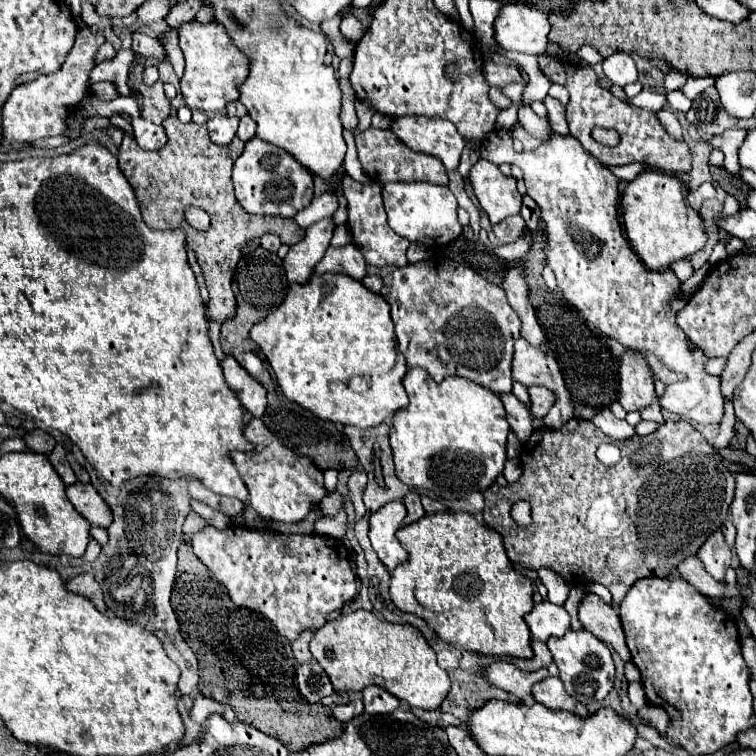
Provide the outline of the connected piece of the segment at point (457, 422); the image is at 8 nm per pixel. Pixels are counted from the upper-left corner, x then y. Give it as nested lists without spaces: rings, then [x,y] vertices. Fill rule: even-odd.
[[[409,369],[403,383],[409,395],[409,407],[395,413],[391,427],[391,449],[397,477],[411,487],[423,487],[449,501],[465,499],[473,491],[485,491],[491,487],[507,463],[507,433],[511,431],[501,399],[463,377],[447,377],[443,383],[435,383],[423,369]]]

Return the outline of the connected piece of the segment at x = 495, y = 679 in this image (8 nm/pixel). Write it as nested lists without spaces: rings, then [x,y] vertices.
[[[495,661],[491,667],[483,673],[483,677],[493,683],[495,687],[515,695],[519,701],[531,695],[531,689],[535,683],[543,681],[549,677],[549,669],[539,669],[539,671],[521,671],[513,663],[507,661]]]

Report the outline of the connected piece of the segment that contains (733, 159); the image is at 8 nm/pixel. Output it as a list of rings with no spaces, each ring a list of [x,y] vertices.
[[[728,129],[723,135],[715,136],[709,144],[724,153],[724,167],[734,177],[739,178],[740,164],[738,161],[738,147],[747,135],[743,129]]]

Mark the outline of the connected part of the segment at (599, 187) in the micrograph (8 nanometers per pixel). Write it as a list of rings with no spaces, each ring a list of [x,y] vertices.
[[[551,131],[547,139],[529,155],[519,155],[517,165],[523,171],[527,195],[531,195],[541,207],[541,223],[547,235],[545,249],[543,249],[545,263],[555,273],[563,297],[571,305],[575,305],[581,311],[581,315],[587,319],[587,323],[591,323],[603,335],[619,341],[627,349],[657,357],[669,371],[681,373],[685,379],[695,383],[695,401],[683,409],[673,409],[673,413],[681,417],[689,417],[697,423],[721,423],[723,417],[721,377],[709,375],[705,371],[709,357],[703,353],[701,347],[689,341],[685,331],[675,321],[677,313],[689,303],[691,293],[685,293],[681,289],[681,281],[671,269],[663,269],[663,271],[647,269],[641,263],[639,255],[635,255],[631,245],[627,245],[627,239],[619,223],[619,207],[617,207],[619,179],[607,167],[603,167],[591,153],[587,153],[575,137],[559,135],[557,131]]]

